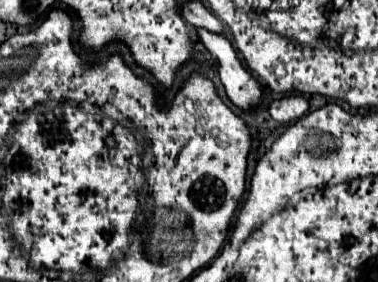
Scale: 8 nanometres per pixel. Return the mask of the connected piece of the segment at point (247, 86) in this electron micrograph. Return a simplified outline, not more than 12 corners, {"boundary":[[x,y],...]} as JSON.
{"boundary":[[196,28],[218,64],[228,98],[242,110],[260,102],[260,84],[222,34]]}

